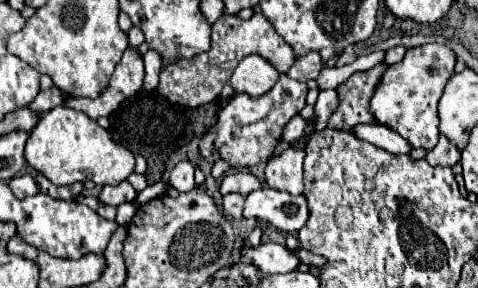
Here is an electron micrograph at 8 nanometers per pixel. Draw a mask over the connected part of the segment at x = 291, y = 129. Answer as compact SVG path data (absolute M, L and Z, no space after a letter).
M300 115L292 117L292 121L284 127L284 133L282 133L282 141L286 143L294 143L296 139L302 137L302 131L304 131L304 119Z

